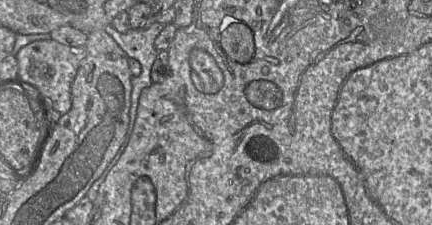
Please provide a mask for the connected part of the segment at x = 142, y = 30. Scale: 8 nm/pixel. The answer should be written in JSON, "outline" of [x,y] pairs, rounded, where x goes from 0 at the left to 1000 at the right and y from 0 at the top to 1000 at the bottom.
{"outline":[[[366,98],[345,120],[324,120],[303,129],[292,151],[275,147],[259,111],[248,116],[241,133],[252,151],[292,244],[317,267],[326,289],[326,320],[319,342],[306,342],[303,373],[303,467],[299,489],[299,547],[289,622],[266,702],[252,724],[236,778],[213,818],[199,871],[215,898],[220,893],[229,836],[243,804],[252,760],[271,724],[285,684],[303,613],[326,409],[354,373],[350,351],[352,289],[363,253],[366,227],[356,209],[356,182],[382,111]]]}

